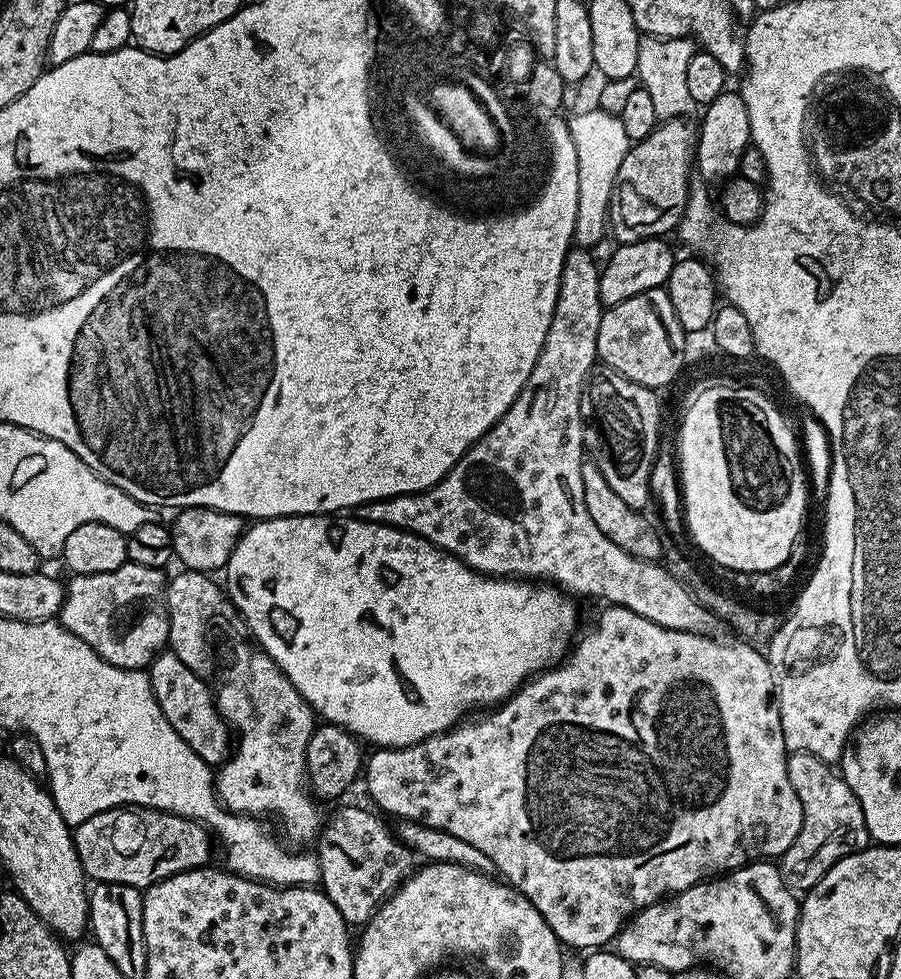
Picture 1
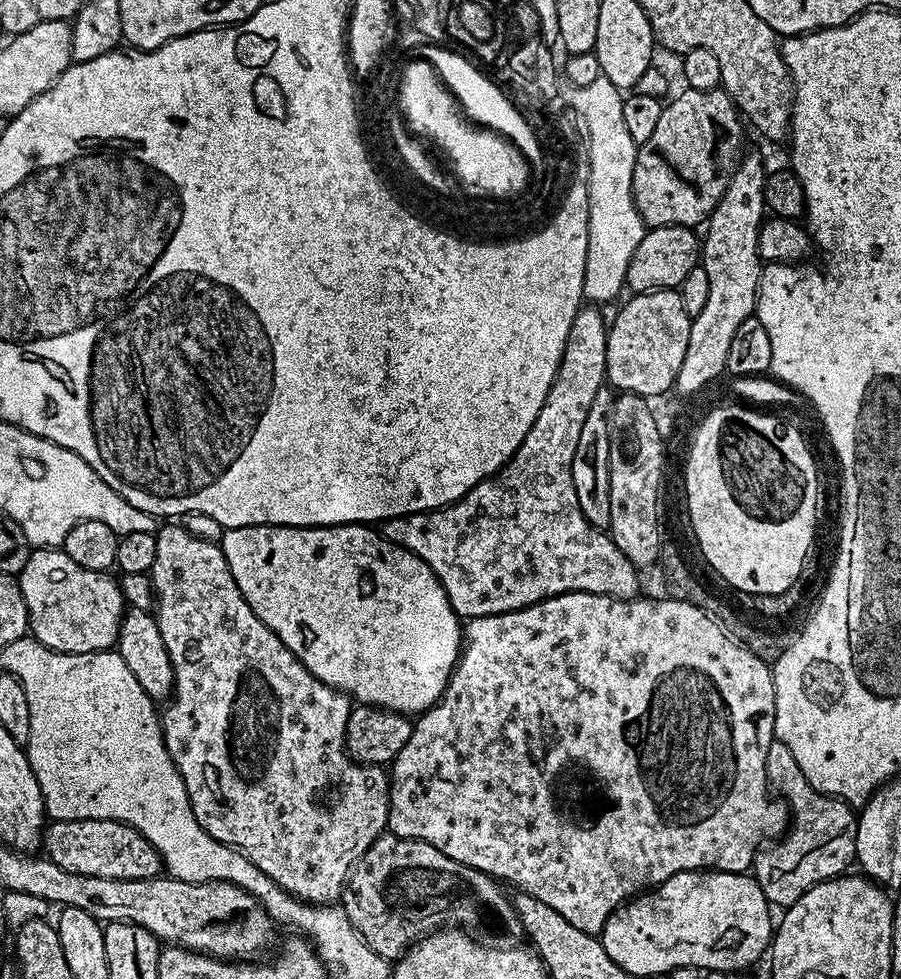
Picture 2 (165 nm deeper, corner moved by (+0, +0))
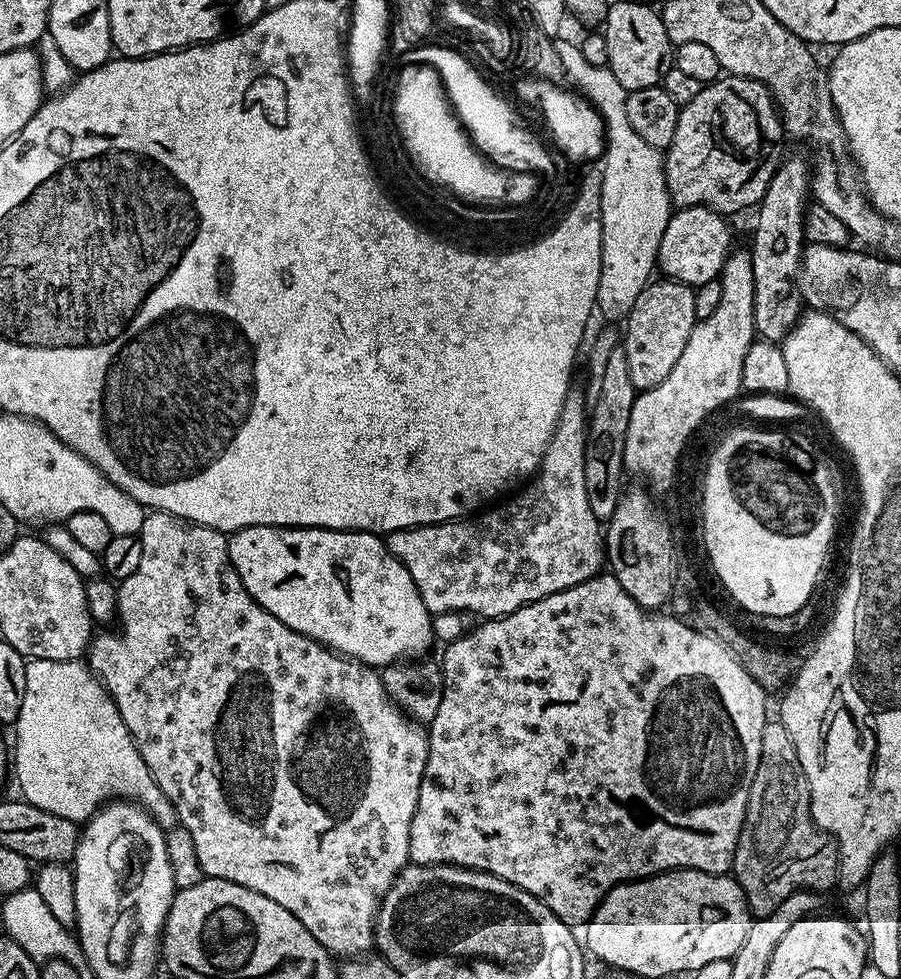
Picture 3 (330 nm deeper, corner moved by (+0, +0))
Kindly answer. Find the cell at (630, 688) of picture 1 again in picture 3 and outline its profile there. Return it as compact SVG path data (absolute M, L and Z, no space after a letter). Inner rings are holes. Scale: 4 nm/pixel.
M597 574L578 586L570 586L566 590L530 602L510 614L485 619L483 622L477 623L480 625L473 632L458 637L444 652L444 660L442 659L442 675L444 677L442 702L438 702L438 714L434 714L431 724L427 725L426 728L428 757L418 790L418 804L410 822L409 861L413 864L457 864L459 868L472 868L475 872L494 874L498 878L537 896L557 918L570 926L587 924L589 918L596 913L596 907L604 900L604 895L611 888L617 888L619 884L626 884L630 880L643 880L649 876L659 876L661 872L682 868L693 868L699 872L727 873L732 867L738 834L742 830L742 822L750 798L750 782L754 782L754 774L758 770L758 762L762 754L762 730L766 723L766 717L764 717L766 689L758 682L754 682L754 678L750 678L748 671L741 666L740 661L729 650L727 644L723 644L721 640L717 640L709 633L699 632L697 628L690 627L671 614L660 615L664 614L638 606L638 602L634 602L634 598L630 598L630 594L626 594L626 590L622 590L616 576Z

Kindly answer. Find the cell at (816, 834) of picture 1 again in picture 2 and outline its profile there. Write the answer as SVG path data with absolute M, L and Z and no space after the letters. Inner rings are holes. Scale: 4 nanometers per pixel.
M773 739L770 750L766 750L766 774L769 785L779 793L790 809L790 827L771 846L757 851L754 879L762 894L766 894L769 905L787 906L798 902L798 898L802 898L802 894L806 894L806 890L818 882L832 880L835 876L847 873L851 869L848 867L853 867L858 816L853 805L814 790L806 774L798 770L794 754L790 754L781 740Z

